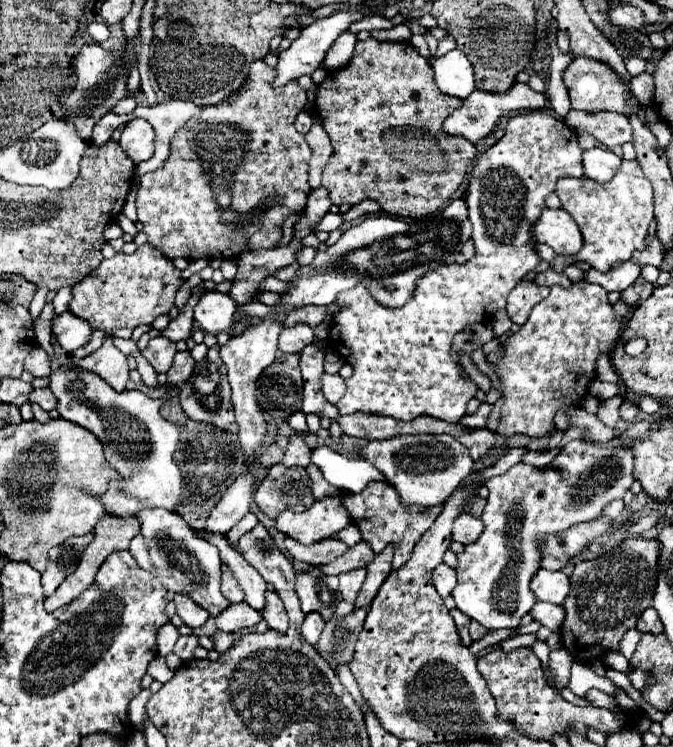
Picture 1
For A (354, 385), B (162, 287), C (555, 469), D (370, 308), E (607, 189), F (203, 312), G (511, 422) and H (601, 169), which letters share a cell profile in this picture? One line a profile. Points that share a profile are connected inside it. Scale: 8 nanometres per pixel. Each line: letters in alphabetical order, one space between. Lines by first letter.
A D
B
C
E
F
G
H

